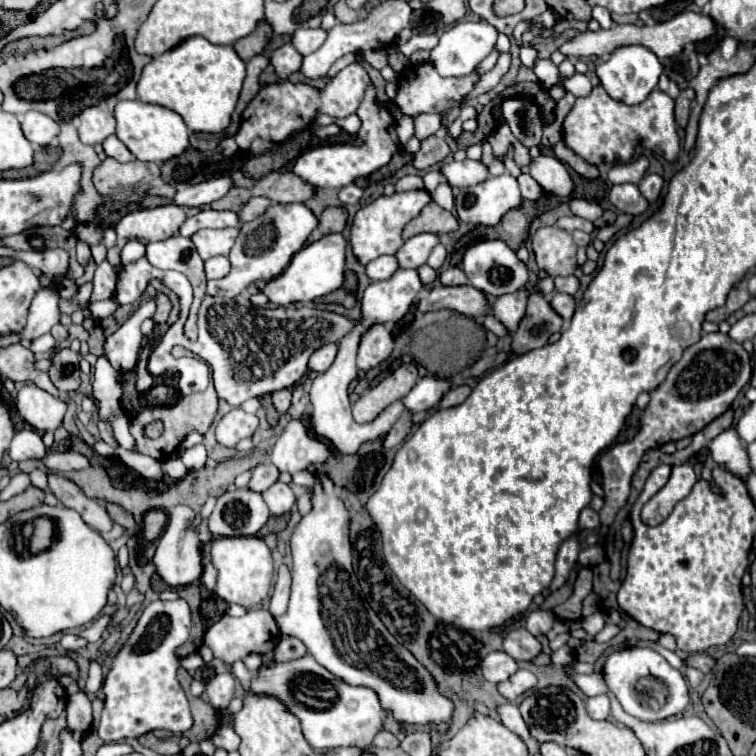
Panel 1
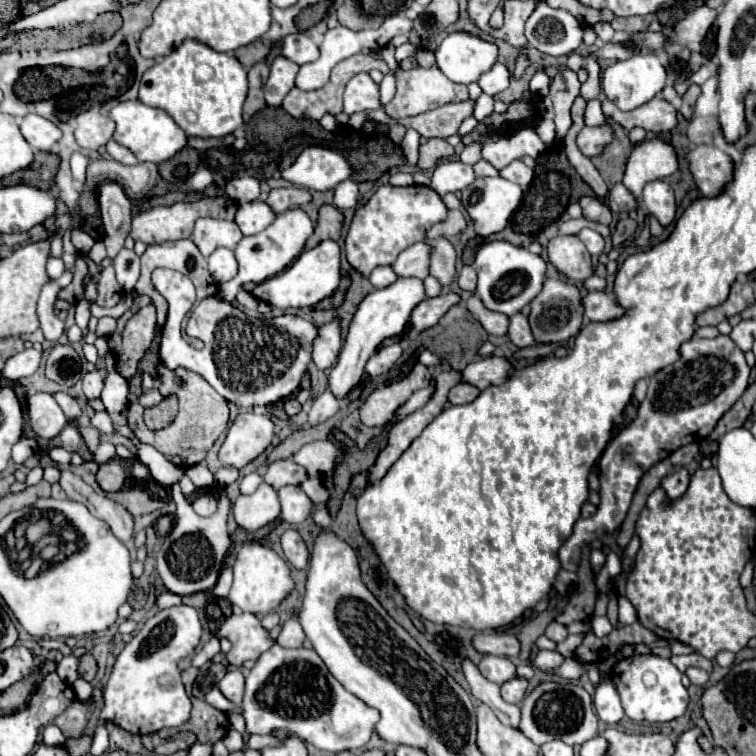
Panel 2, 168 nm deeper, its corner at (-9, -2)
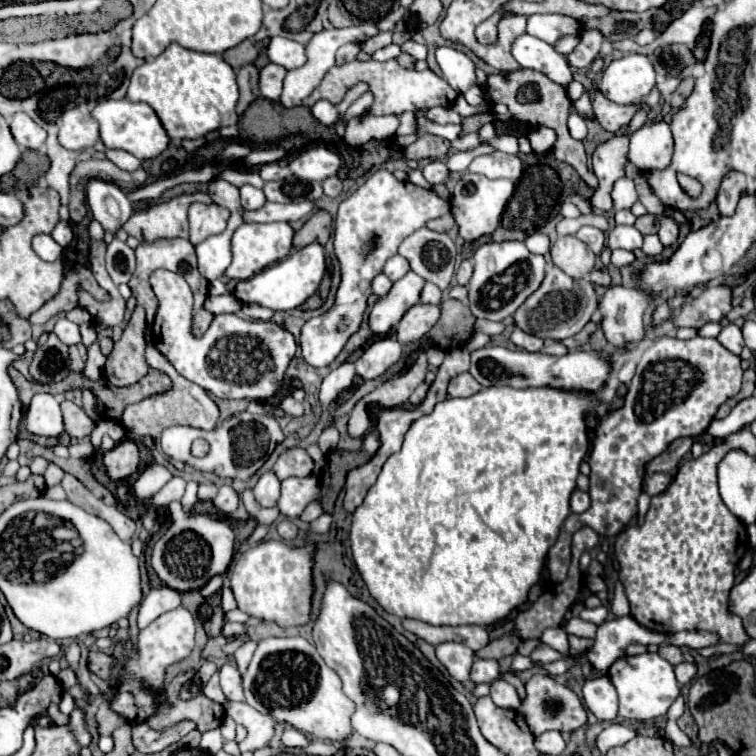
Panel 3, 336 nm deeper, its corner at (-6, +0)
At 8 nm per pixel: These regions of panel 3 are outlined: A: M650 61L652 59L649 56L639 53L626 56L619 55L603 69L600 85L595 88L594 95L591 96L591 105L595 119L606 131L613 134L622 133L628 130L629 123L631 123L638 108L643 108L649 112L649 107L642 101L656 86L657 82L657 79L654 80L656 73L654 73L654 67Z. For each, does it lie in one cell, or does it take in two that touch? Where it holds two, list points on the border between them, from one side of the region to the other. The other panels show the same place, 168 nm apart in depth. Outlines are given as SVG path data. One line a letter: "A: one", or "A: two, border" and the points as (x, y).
A: two, border (598, 87), (603, 94), (614, 102), (620, 104), (641, 103)

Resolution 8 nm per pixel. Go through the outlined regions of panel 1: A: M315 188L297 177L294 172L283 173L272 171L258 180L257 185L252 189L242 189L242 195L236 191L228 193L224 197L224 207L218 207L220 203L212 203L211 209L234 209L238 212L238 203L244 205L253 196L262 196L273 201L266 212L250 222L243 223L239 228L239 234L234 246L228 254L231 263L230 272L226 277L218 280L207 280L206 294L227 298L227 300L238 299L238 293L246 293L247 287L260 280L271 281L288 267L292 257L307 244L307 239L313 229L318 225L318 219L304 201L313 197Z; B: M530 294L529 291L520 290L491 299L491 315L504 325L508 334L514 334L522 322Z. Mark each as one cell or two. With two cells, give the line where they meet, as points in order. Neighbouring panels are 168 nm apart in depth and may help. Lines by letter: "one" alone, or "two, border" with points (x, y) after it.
A: two, border (302, 202), (275, 202), (273, 204)
B: one

